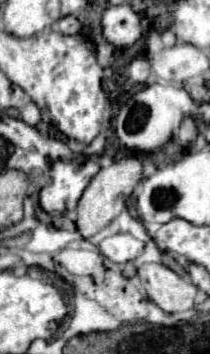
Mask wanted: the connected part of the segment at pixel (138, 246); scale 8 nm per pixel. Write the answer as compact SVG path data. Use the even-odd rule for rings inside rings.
M118 233L118 235L110 235L102 239L98 247L100 247L100 253L108 257L110 261L126 263L126 261L134 261L136 257L140 257L144 253L146 243L140 239L134 239L128 233Z

